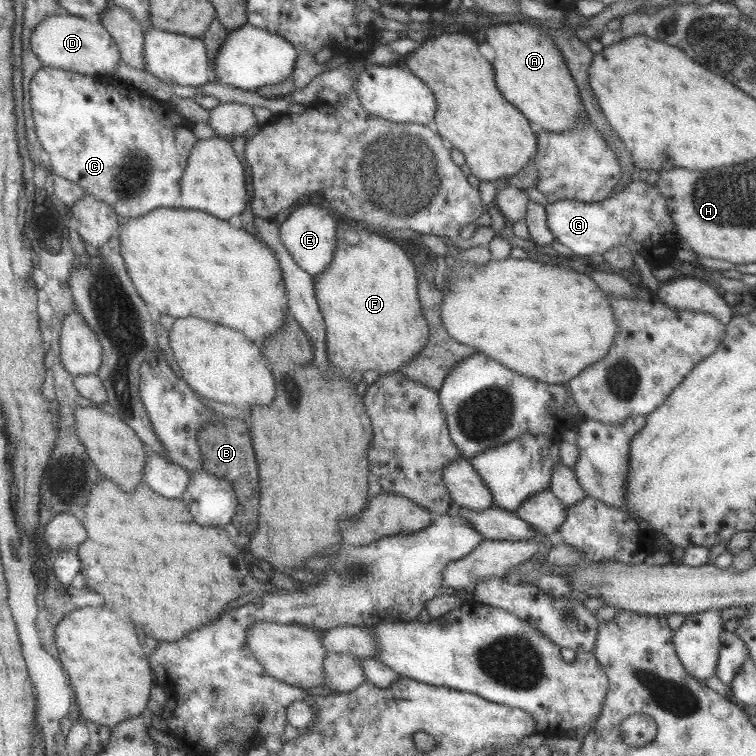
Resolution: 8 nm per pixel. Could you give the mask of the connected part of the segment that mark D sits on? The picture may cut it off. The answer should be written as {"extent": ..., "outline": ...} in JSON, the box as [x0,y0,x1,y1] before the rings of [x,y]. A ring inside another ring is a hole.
{"extent":[31,14,123,75],"outline":[[[71,14],[48,16],[35,27],[31,46],[45,67],[72,70],[84,75],[116,74],[118,64],[123,62],[121,49],[98,14],[85,17]]]}

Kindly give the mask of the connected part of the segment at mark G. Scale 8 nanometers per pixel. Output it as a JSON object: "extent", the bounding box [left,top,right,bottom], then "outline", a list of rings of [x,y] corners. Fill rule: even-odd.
{"extent":[544,177,681,266],"outline":[[[634,177],[622,192],[615,193],[597,203],[581,203],[575,200],[557,200],[547,203],[544,208],[545,223],[551,233],[552,240],[567,247],[573,254],[579,254],[583,260],[590,255],[600,254],[623,246],[629,253],[640,255],[647,264],[666,266],[671,260],[671,252],[675,252],[681,239],[675,230],[671,217],[667,215],[665,200],[657,186],[649,185]]]}

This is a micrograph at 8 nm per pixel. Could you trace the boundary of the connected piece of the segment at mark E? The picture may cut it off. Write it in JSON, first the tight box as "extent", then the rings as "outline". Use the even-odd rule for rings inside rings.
{"extent":[280,203,339,277],"outline":[[[307,203],[293,211],[280,228],[281,242],[291,252],[293,259],[303,270],[314,277],[321,275],[335,260],[338,251],[339,217],[329,207],[323,209],[318,204]]]}

